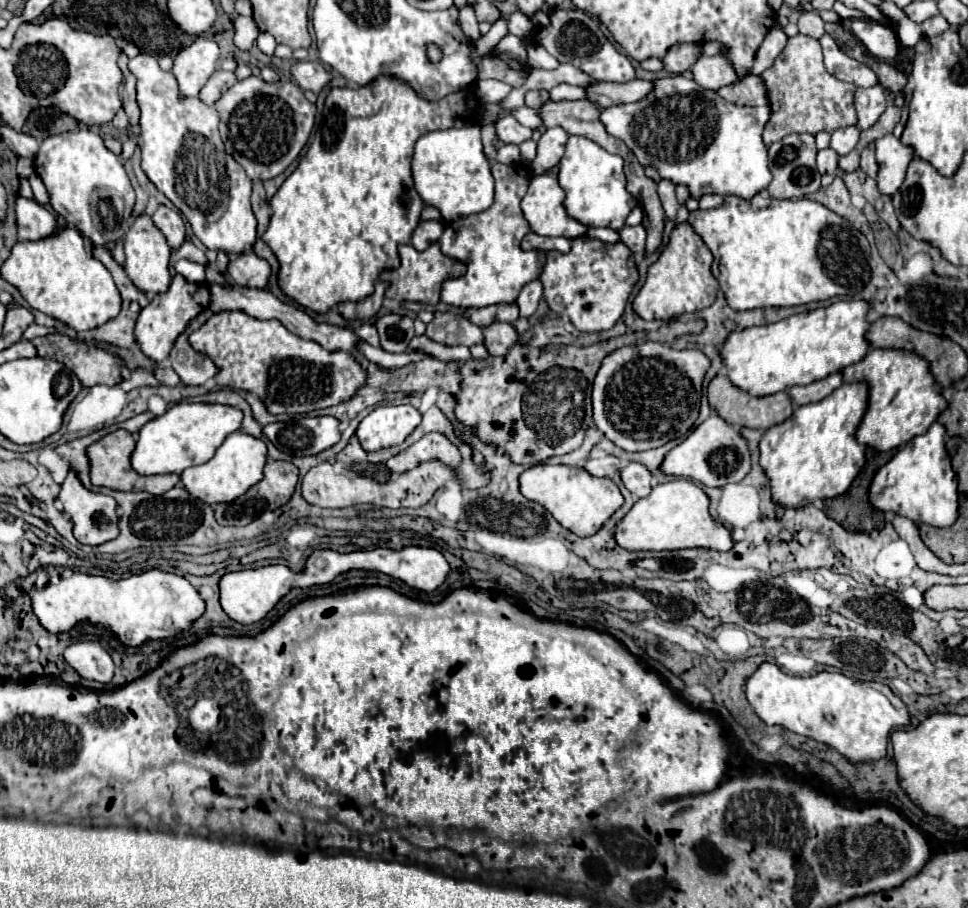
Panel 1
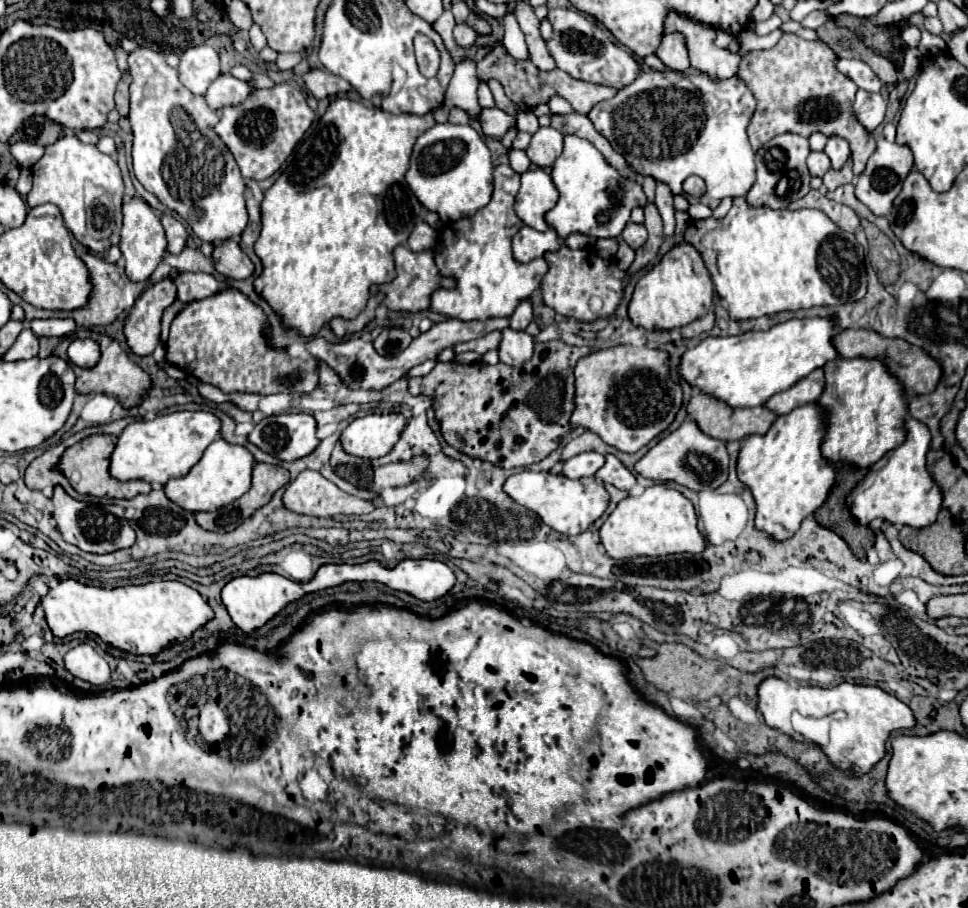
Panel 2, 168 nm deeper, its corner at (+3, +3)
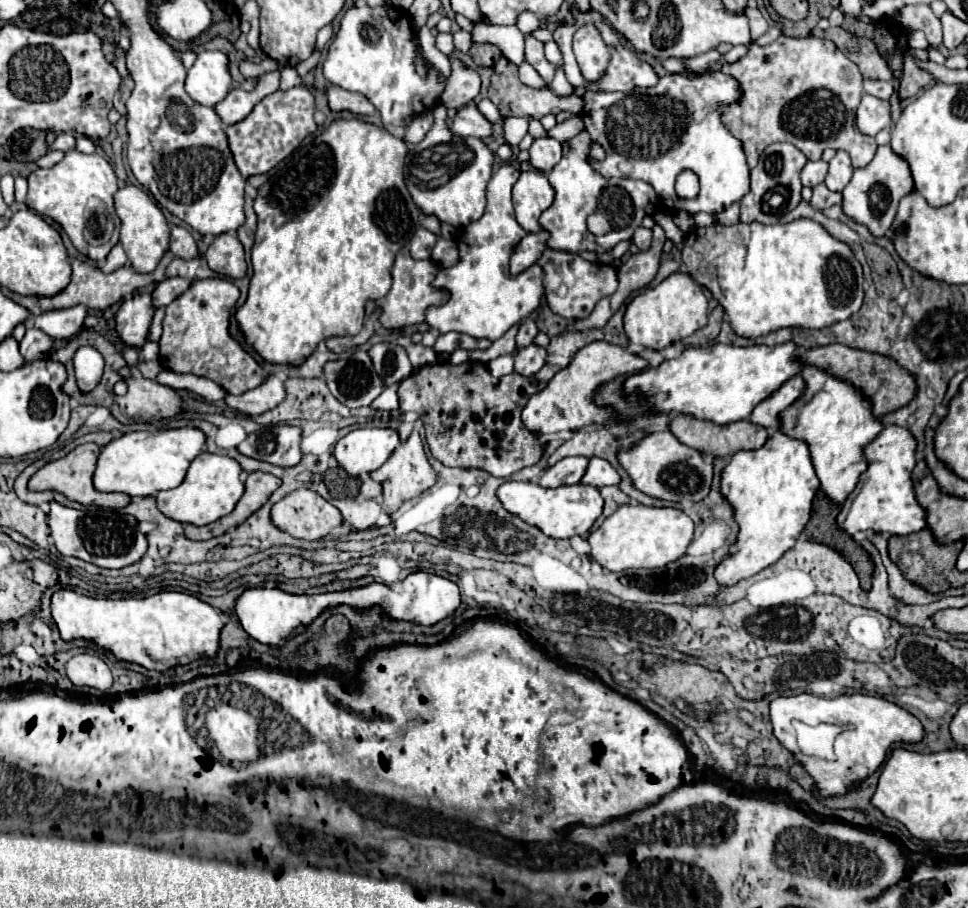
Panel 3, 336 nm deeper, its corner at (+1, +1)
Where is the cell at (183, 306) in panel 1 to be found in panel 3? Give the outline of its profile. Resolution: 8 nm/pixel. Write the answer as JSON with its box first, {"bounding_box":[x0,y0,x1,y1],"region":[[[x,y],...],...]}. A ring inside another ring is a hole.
{"bounding_box":[114,292,154,348],"region":[[[144,292],[124,300],[114,318],[116,332],[120,334],[122,342],[132,348],[142,348],[148,342],[152,316],[154,316],[152,294]]]}

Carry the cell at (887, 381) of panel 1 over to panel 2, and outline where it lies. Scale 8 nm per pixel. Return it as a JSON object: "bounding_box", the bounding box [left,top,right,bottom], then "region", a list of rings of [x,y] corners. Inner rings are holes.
{"bounding_box":[818,360,908,468],"region":[[[830,360],[822,366],[826,386],[818,398],[824,412],[826,432],[820,444],[822,458],[828,464],[852,464],[868,468],[878,462],[886,452],[904,442],[904,422],[908,416],[906,398],[900,396],[896,380],[878,360]]]}

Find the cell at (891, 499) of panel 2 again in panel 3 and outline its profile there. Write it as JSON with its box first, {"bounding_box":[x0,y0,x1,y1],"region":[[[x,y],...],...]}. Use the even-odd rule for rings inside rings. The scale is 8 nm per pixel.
{"bounding_box":[838,426,926,536],"region":[[[886,426],[878,438],[864,448],[868,470],[862,476],[866,476],[866,482],[846,512],[844,522],[838,522],[838,526],[842,526],[848,534],[876,530],[898,536],[918,532],[926,526],[926,510],[922,510],[920,502],[916,500],[912,480],[912,470],[916,466],[916,446],[918,442],[914,442],[914,434],[910,434],[910,430],[902,426]]]}

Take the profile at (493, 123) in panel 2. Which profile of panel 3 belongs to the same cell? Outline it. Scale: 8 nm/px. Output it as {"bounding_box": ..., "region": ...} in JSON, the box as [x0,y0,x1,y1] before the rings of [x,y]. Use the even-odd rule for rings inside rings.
{"bounding_box":[450,104,492,138],"region":[[[472,104],[458,110],[450,128],[454,130],[454,134],[460,136],[476,136],[476,138],[492,136],[492,122]]]}

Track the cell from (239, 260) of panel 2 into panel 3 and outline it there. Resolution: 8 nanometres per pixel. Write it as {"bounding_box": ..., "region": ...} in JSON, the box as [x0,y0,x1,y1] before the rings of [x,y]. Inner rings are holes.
{"bounding_box":[204,232,248,278],"region":[[[230,232],[216,236],[216,240],[212,242],[212,246],[204,254],[204,258],[208,260],[208,266],[214,272],[218,272],[220,276],[228,276],[228,278],[246,276],[248,264],[246,264],[244,248],[242,248],[240,240]]]}

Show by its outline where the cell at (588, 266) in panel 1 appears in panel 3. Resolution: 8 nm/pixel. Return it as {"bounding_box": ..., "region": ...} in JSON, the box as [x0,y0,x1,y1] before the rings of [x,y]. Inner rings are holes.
{"bounding_box":[538,248,618,320],"region":[[[546,248],[540,256],[538,264],[544,270],[544,288],[546,288],[546,302],[552,312],[560,314],[568,320],[582,320],[588,318],[594,306],[604,298],[614,294],[618,286],[616,270],[610,264],[600,262],[588,262],[580,258],[578,254],[564,252],[564,250],[552,250]]]}

